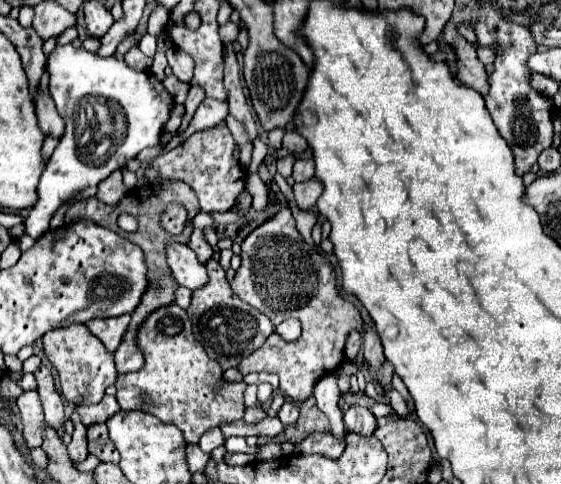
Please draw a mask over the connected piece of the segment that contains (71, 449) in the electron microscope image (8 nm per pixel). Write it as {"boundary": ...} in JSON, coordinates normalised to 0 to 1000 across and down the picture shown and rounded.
{"boundary":[[[128,855],[128,872],[132,872],[132,893],[128,893],[128,913],[121,917],[121,938],[132,955],[146,955],[157,942],[153,930],[153,880],[146,876],[139,855]]]}

